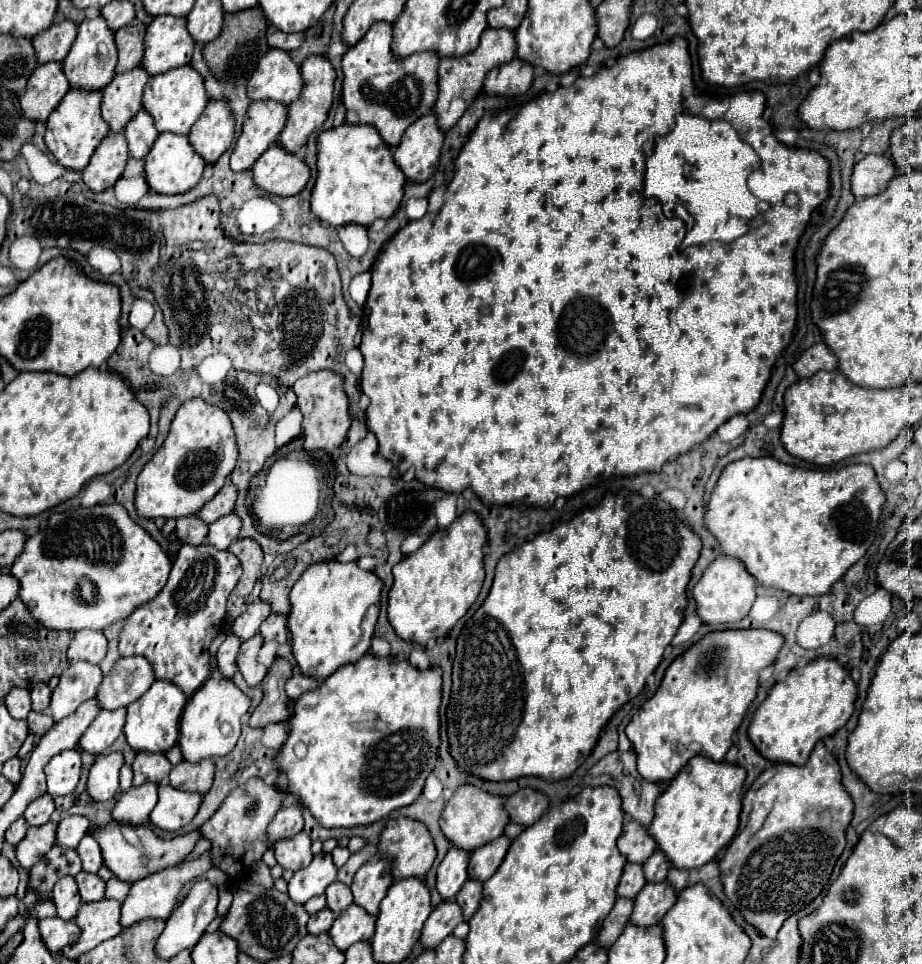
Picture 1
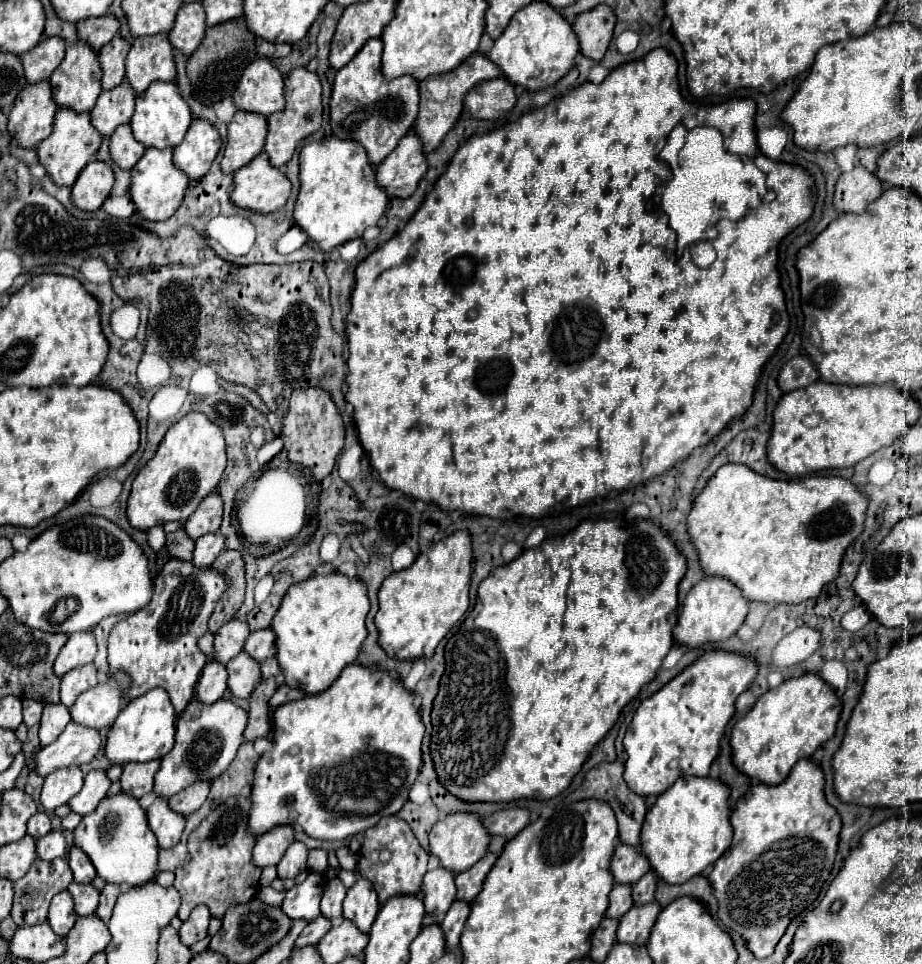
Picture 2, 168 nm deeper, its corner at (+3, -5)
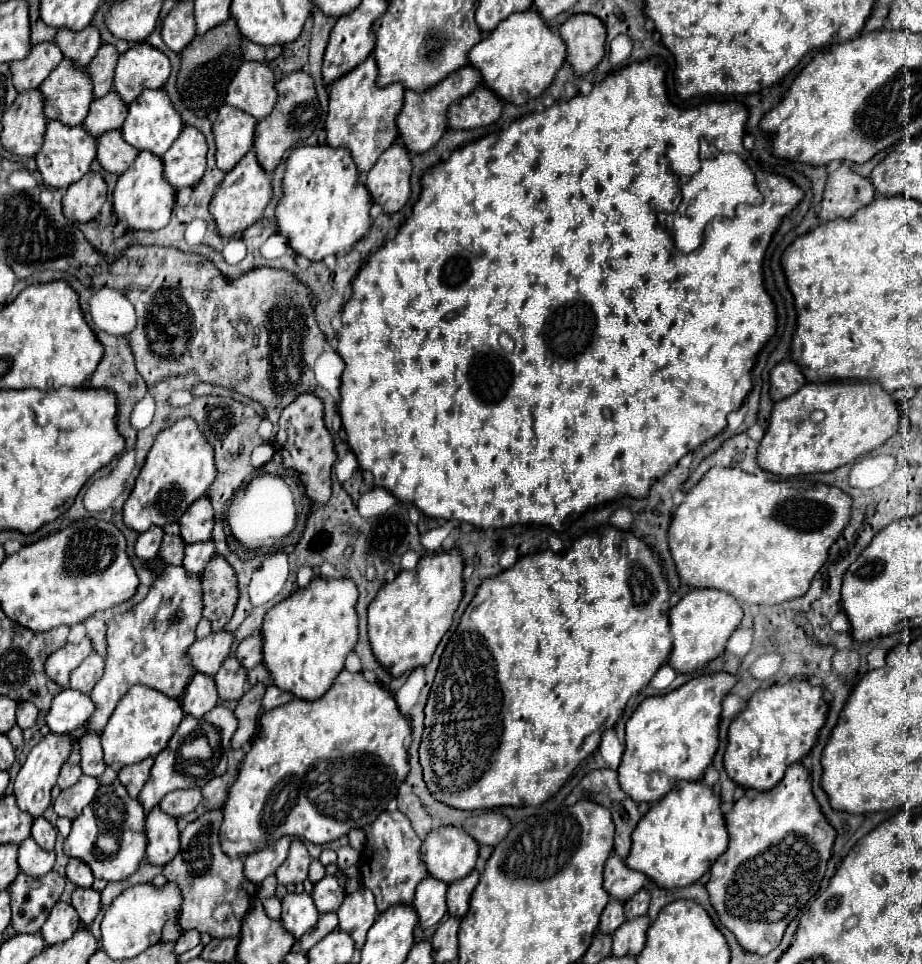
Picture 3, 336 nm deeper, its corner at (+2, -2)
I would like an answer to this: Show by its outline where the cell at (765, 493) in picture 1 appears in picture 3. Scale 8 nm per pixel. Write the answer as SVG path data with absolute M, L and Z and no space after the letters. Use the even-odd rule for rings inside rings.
M711 468L673 512L669 550L683 584L723 590L739 604L781 604L803 596L815 572L827 562L827 550L851 518L851 498L839 488L807 480L765 480L739 468Z

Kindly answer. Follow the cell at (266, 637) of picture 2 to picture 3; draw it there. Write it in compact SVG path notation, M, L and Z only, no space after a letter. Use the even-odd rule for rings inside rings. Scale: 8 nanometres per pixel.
M249 636L245 638L239 646L237 646L237 652L235 652L235 658L239 660L239 664L245 668L245 670L251 670L255 668L257 664L261 664L263 660L263 640L261 636Z

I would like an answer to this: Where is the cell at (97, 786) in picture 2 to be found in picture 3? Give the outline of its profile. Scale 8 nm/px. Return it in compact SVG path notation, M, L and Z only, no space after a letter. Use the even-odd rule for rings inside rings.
M81 776L77 780L77 784L73 784L71 788L61 790L61 794L53 800L53 810L57 816L65 816L65 818L77 818L79 812L93 800L95 792L99 788L97 778L93 776Z

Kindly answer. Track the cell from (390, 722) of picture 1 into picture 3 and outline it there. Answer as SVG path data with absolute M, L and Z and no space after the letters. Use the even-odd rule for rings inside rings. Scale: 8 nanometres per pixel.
M341 670L341 674L335 678L333 686L319 698L313 702L307 700L299 700L293 698L289 704L273 708L269 712L263 712L263 716L259 718L259 732L251 744L251 750L245 754L241 766L239 766L239 774L235 778L235 782L229 788L227 800L223 804L223 824L219 828L219 842L221 848L227 856L237 858L237 856L247 856L251 852L263 850L267 844L275 844L275 840L283 838L283 836L291 836L291 838L299 838L305 842L313 842L313 844L325 844L325 842L333 842L341 836L345 836L349 830L353 828L365 828L369 826L377 814L381 814L389 800L397 796L397 788L401 786L401 782L405 780L407 772L409 772L409 762L407 762L407 738L411 736L411 728L405 720L405 716L399 712L397 702L393 698L393 694L389 694L385 688L381 688L379 684L371 684L365 680L365 676L361 672L351 674L347 670Z

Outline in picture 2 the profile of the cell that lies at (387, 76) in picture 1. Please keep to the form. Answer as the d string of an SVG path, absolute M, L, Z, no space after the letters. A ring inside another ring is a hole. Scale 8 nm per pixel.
M368 39L368 43L360 49L360 53L354 55L348 65L336 71L332 101L330 101L330 125L332 125L334 135L338 139L354 139L362 143L366 147L366 153L372 165L380 165L384 157L392 153L398 139L412 131L414 119L418 117L418 83L414 83L414 79L406 79L406 75L402 79L386 81L382 75L380 55L382 55L382 41Z

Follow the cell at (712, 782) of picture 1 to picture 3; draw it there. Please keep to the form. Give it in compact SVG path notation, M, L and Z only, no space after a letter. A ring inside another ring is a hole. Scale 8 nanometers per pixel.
M679 782L665 798L655 802L639 820L625 864L647 874L659 888L673 890L695 884L727 850L729 834L721 814L719 796L701 782Z

